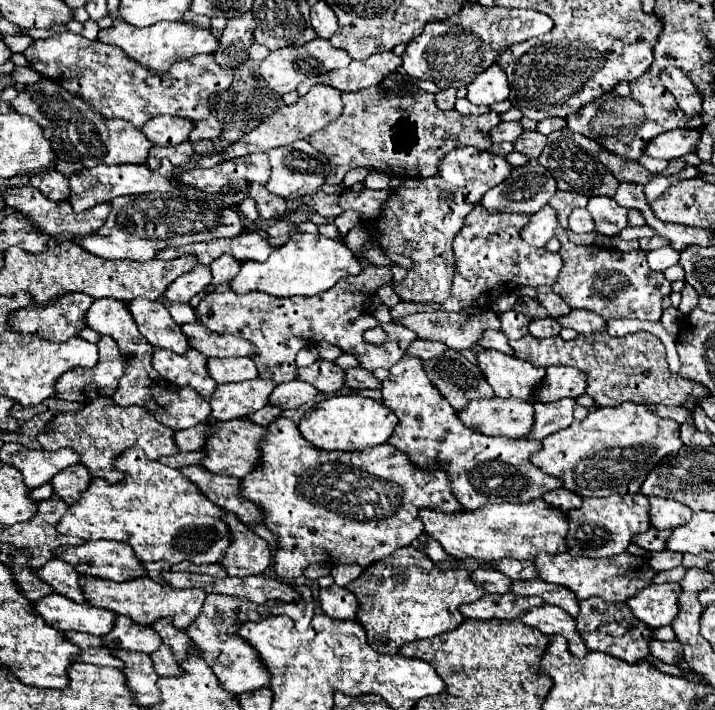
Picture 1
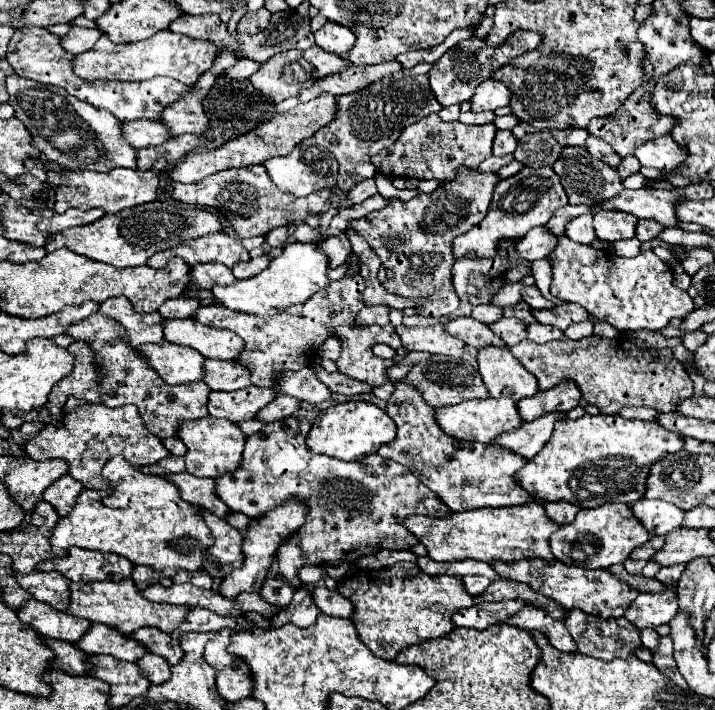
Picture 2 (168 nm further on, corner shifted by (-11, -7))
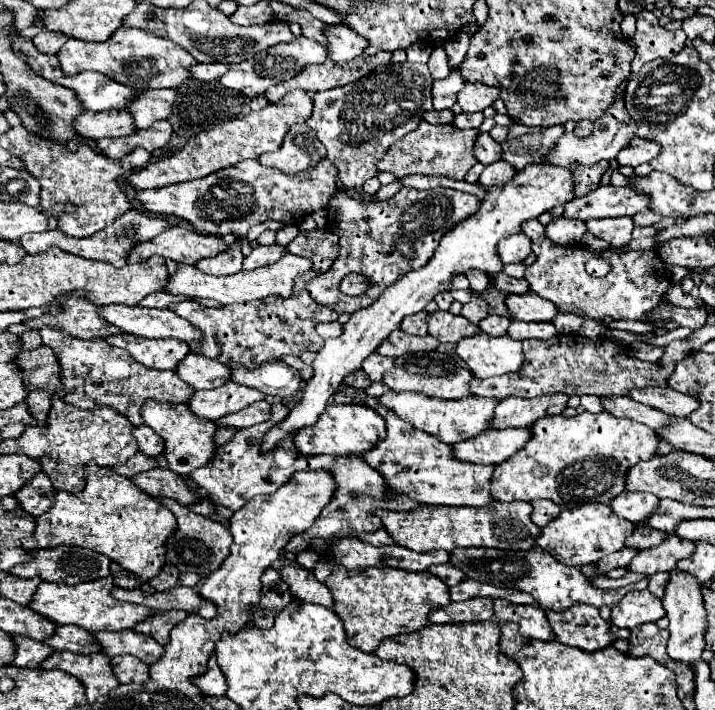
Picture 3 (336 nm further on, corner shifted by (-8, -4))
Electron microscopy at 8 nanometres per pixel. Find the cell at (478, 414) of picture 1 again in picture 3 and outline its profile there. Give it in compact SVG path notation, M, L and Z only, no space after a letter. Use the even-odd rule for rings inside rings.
M388 391L382 397L378 397L378 403L384 405L386 409L394 411L398 417L408 421L412 427L416 427L424 433L430 433L448 445L466 441L466 439L482 433L488 427L488 419L492 419L492 409L496 407L494 401L488 401L484 397L464 397L464 399L448 401L448 399L428 397L428 395L412 393L412 391L404 391L404 393Z

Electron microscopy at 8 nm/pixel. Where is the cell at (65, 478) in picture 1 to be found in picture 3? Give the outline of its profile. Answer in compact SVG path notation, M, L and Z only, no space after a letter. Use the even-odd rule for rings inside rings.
M36 473L36 477L32 477L26 485L22 485L14 493L14 497L26 513L32 513L32 517L38 517L40 513L44 513L44 509L48 509L48 505L52 505L54 489L48 477L44 477L44 473Z

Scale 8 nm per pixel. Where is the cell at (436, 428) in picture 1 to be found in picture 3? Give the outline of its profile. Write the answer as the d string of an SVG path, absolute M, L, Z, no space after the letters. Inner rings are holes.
M388 411L386 415L388 435L374 449L366 451L362 459L376 469L388 485L386 499L394 499L396 495L406 495L408 499L420 505L466 505L466 507L484 507L492 503L488 493L488 479L492 475L494 465L472 465L464 461L456 461L452 457L450 445L444 445L440 439L420 433L412 429L406 421L396 417L396 413Z

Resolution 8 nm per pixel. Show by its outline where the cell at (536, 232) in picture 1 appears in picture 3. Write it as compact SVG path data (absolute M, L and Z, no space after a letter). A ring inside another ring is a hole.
M518 233L518 235L512 235L512 237L506 237L504 241L500 241L500 245L498 245L498 255L500 255L500 261L504 263L504 265L508 265L508 263L518 263L518 261L524 261L526 257L528 257L528 253L532 251L530 249L530 239L526 237L526 235L522 235L522 233Z

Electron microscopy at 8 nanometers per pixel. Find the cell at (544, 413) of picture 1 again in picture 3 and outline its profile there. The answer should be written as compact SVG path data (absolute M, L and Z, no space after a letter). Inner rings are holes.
M488 429L478 437L460 441L452 445L452 453L458 461L478 463L478 465L496 465L506 461L524 441L528 439L528 429Z

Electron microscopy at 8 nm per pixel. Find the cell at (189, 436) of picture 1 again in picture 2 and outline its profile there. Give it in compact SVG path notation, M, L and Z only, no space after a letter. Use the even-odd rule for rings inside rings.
M179 436L167 438L167 440L163 440L163 442L165 442L165 446L169 448L169 452L171 452L171 454L175 454L175 456L185 456L185 452L187 452L187 446L183 444L183 440L181 440Z

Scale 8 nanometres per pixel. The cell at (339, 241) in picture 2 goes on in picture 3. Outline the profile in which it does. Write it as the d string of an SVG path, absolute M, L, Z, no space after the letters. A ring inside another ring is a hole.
M328 229L300 231L294 241L286 247L290 253L306 257L312 261L312 271L324 273L332 267L338 257L338 237Z

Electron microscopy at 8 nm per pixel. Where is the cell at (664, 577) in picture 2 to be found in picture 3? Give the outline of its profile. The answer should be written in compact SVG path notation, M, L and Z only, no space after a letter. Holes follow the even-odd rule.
M654 573L648 579L648 591L654 593L656 597L664 597L664 585L668 581L668 573Z

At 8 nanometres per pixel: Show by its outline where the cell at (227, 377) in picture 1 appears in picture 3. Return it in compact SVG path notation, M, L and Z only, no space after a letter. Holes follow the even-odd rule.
M186 355L176 365L176 375L188 383L194 391L198 389L216 389L224 383L228 383L228 367L220 361L204 359L200 355Z

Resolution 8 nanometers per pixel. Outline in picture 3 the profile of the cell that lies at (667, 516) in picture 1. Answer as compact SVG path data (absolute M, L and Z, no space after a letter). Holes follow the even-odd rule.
M622 491L618 497L610 501L612 513L632 523L644 521L644 517L654 513L656 505L658 497L652 497L652 493L630 493L630 491Z

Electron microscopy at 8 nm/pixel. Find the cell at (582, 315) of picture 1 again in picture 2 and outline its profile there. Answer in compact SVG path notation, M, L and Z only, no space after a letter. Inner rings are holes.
M561 304L561 306L555 306L553 310L533 310L533 316L537 318L537 322L555 326L559 330L565 330L567 326L577 322L591 320L591 314L579 304Z

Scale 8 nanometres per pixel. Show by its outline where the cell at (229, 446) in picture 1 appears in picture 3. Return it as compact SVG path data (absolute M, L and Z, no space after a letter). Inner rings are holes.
M146 401L140 409L144 423L154 429L164 439L164 455L168 459L168 465L174 473L190 475L192 469L198 469L200 465L208 465L212 459L214 447L214 421L200 421L184 403L160 403L160 401Z

